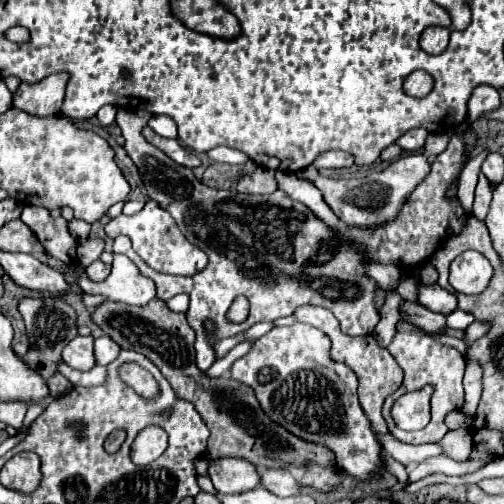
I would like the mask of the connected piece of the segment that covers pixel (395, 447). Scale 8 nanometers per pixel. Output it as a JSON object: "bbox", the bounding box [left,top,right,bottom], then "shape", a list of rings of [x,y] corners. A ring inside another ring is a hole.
{"bbox":[378,434,443,467],"shape":[[[378,434],[378,442],[382,444],[385,455],[391,456],[405,467],[412,463],[419,464],[425,457],[443,453],[436,443],[411,445],[396,440],[390,434]],[[435,446],[438,446],[438,449]]]}

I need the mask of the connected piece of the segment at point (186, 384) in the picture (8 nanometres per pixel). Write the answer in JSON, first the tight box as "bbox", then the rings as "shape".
{"bbox":[92,298,334,468],"shape":[[[154,298],[146,306],[130,306],[130,304],[106,300],[94,308],[92,322],[96,326],[100,326],[120,348],[142,352],[152,364],[158,366],[158,370],[164,374],[164,378],[172,384],[178,398],[186,398],[196,406],[198,414],[202,416],[202,420],[206,420],[206,426],[210,428],[210,440],[208,440],[208,448],[206,448],[208,458],[212,458],[212,460],[242,458],[242,460],[252,462],[254,466],[266,466],[266,468],[288,468],[290,464],[298,466],[298,464],[302,464],[302,460],[312,460],[316,464],[334,464],[334,452],[330,452],[330,448],[324,448],[314,442],[306,442],[306,440],[290,434],[282,426],[270,422],[270,418],[264,416],[262,408],[258,408],[258,400],[256,400],[252,388],[246,388],[244,384],[238,384],[236,380],[226,378],[226,376],[216,378],[216,380],[206,378],[204,372],[200,372],[194,364],[194,330],[186,324],[184,314],[170,312],[162,300]]]}

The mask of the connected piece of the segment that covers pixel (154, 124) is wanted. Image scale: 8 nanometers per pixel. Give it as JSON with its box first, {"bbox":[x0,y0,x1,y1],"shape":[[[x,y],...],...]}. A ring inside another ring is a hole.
{"bbox":[148,116,178,138],"shape":[[[152,116],[148,120],[148,126],[164,138],[178,138],[178,130],[176,130],[176,122],[170,116]]]}

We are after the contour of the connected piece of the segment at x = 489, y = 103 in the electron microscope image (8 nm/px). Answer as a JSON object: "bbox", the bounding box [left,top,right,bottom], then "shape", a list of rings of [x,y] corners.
{"bbox":[468,84,500,122],"shape":[[[486,84],[478,86],[472,96],[470,96],[470,104],[468,104],[468,122],[474,122],[480,118],[480,114],[496,110],[500,106],[500,94],[496,88],[490,88]]]}

